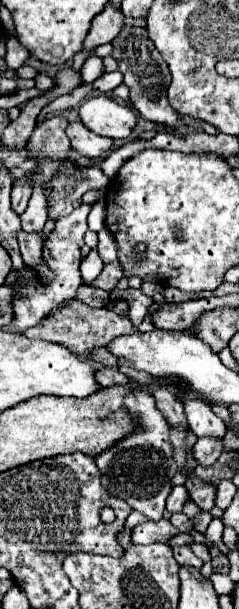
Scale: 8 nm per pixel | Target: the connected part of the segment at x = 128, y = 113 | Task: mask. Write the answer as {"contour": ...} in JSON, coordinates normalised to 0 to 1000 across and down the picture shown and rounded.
{"contour":[[[439,156],[364,163],[331,179],[331,192],[364,212],[456,228],[523,228],[573,205],[573,189],[548,176]]]}

